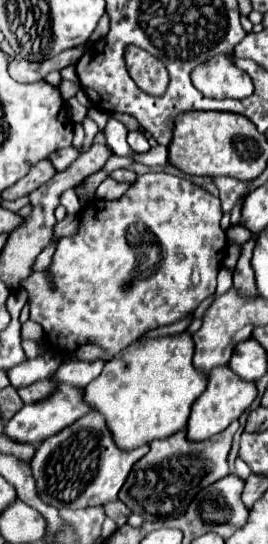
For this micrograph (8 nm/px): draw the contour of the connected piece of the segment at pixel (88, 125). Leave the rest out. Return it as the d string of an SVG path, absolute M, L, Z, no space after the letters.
M85 118L83 120L83 126L85 126L85 142L83 142L83 152L91 146L91 140L93 140L93 136L99 132L99 128L97 128L97 124L95 124L95 120L91 120L91 118Z

